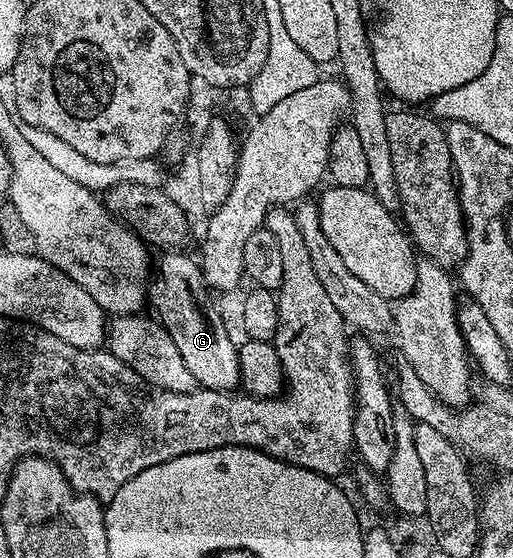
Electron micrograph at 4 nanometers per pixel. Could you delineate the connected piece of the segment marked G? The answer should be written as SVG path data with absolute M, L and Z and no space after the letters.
M168 251L163 254L160 266L155 266L155 276L148 287L148 301L160 314L158 320L174 339L178 355L182 355L190 375L194 375L197 386L210 391L231 393L241 388L237 342L232 342L228 325L212 306L210 290L204 284L202 270L195 256L187 257L184 251Z

